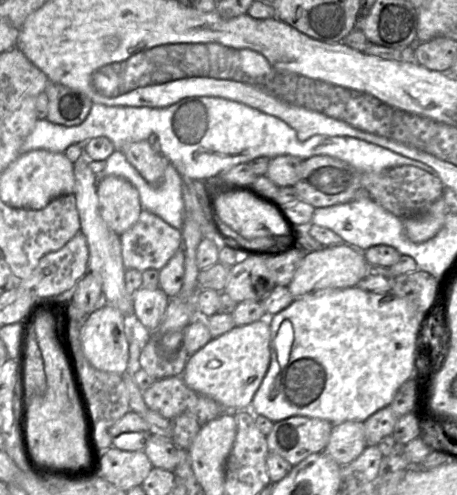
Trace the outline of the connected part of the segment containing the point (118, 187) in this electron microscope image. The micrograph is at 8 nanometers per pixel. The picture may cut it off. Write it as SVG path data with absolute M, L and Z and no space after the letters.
M107 176L97 184L99 212L105 223L117 235L129 230L142 211L137 189L127 180Z

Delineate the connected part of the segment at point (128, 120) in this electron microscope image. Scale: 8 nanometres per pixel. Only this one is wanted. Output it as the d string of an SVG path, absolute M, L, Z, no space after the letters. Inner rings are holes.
M208 96L184 98L165 108L93 103L87 118L81 124L71 127L38 119L23 142L20 153L38 149L63 153L72 144L84 145L96 137L108 138L115 150L121 150L124 144L148 140L151 135L156 135L159 140L160 154L185 180L201 180L204 183L238 164L249 163L259 157L272 159L280 155L292 155L303 160L316 155L328 155L366 173L380 173L384 169L410 165L437 176L437 172L423 162L355 137L317 134L300 141L297 132L275 116L239 102Z

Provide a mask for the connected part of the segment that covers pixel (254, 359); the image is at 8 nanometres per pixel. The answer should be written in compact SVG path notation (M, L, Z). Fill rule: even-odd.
M268 319L236 326L190 355L181 378L191 390L212 398L227 411L249 409L270 364L270 334Z

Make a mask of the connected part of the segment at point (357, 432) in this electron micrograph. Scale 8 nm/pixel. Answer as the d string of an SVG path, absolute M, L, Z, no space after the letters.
M350 420L334 425L324 452L344 466L358 458L366 447L364 422Z

